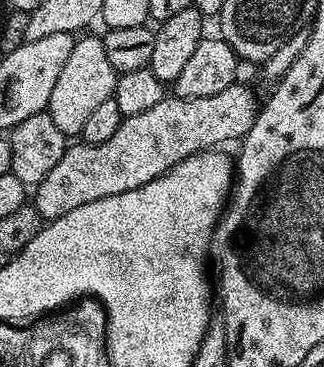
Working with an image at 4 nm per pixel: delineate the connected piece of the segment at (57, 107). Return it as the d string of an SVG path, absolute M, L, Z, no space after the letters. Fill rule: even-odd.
M93 33L82 34L76 40L71 55L60 70L60 76L56 78L55 89L51 93L47 108L51 121L55 121L55 125L59 125L59 129L67 137L80 136L83 125L91 117L91 112L102 101L113 98L113 90L117 84L119 72L113 68L107 57L104 38L97 36L96 39L89 34Z

